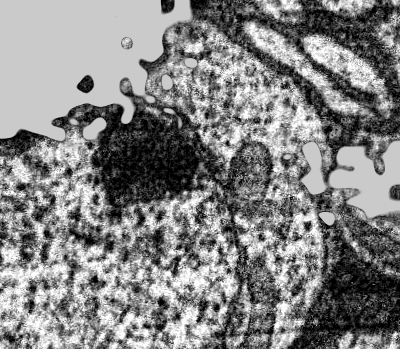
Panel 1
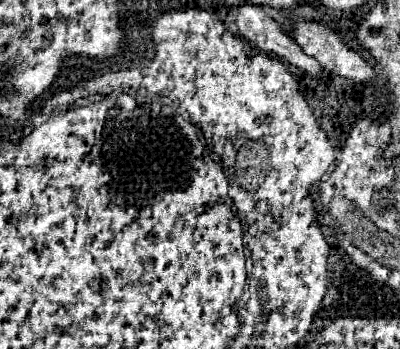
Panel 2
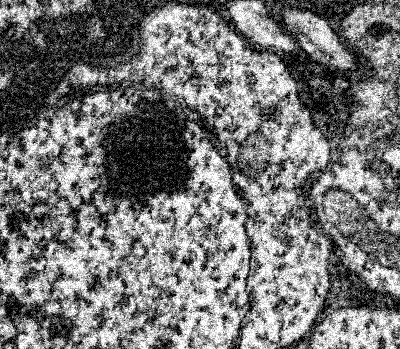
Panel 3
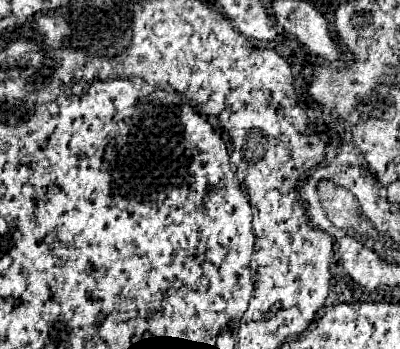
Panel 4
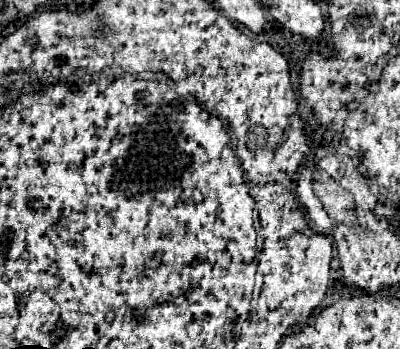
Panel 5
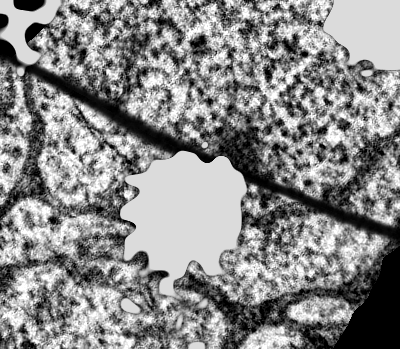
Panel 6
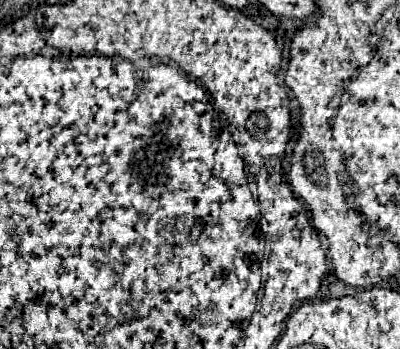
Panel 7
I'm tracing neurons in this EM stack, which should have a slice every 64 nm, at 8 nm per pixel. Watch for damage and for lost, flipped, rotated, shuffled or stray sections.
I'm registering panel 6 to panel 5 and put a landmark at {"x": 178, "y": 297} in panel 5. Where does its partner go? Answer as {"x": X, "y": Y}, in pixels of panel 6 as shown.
{"x": 119, "y": 92}

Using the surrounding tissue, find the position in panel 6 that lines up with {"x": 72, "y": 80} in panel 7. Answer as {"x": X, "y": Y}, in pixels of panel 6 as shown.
{"x": 353, "y": 156}

